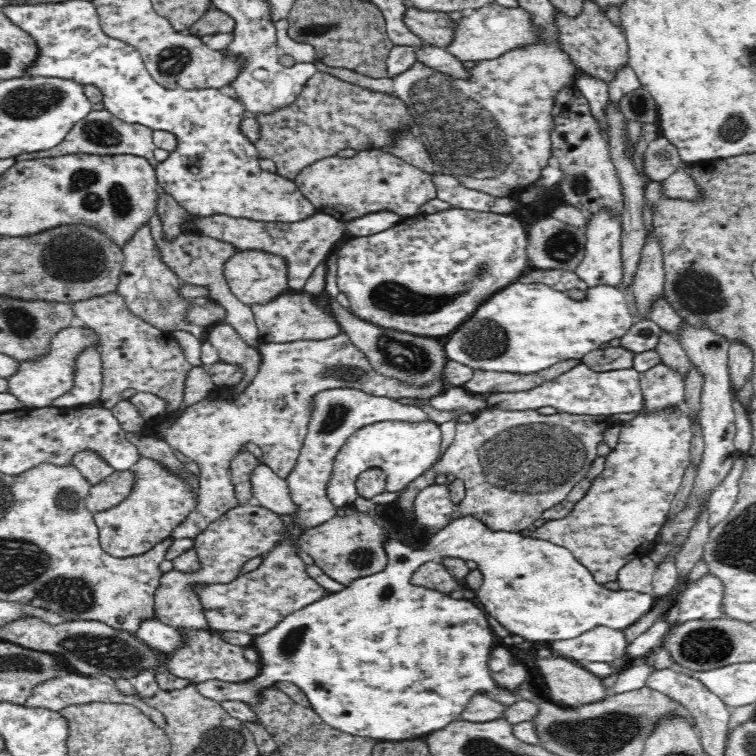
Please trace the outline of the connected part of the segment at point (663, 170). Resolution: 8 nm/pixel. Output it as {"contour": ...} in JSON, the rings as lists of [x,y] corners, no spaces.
{"contour":[[[655,136],[646,146],[644,174],[651,181],[662,182],[674,174],[684,163],[676,147],[664,136]]]}

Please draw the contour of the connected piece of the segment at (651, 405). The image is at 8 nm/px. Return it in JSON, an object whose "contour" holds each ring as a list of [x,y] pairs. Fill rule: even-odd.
{"contour":[[[660,361],[650,370],[642,372],[640,387],[645,403],[645,412],[682,406],[685,401],[683,375]]]}

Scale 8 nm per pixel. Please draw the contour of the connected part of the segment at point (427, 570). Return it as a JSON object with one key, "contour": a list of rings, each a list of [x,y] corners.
{"contour":[[[428,561],[421,564],[413,574],[411,581],[416,586],[427,586],[444,594],[459,589],[453,574],[440,562]]]}

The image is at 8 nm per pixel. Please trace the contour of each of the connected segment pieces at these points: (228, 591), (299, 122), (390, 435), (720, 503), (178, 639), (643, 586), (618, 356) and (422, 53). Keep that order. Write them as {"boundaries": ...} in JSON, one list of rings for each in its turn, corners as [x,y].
{"boundaries":[[[[285,526],[281,536],[281,541],[261,556],[262,563],[255,570],[238,575],[229,583],[202,583],[193,588],[210,629],[246,632],[254,638],[272,630],[286,615],[322,600],[329,593],[307,574],[307,565],[298,555],[300,537],[292,537],[290,528]]],[[[318,70],[305,82],[302,92],[292,104],[276,109],[273,113],[258,113],[254,118],[260,124],[260,137],[253,142],[259,156],[273,160],[278,168],[276,174],[291,181],[294,181],[296,175],[311,166],[313,162],[334,156],[344,148],[352,148],[356,152],[384,149],[394,142],[400,130],[415,131],[412,115],[401,98],[362,88]]],[[[430,419],[422,422],[388,420],[365,426],[352,434],[336,454],[332,476],[326,486],[327,497],[337,508],[352,505],[357,497],[357,478],[374,466],[384,471],[386,491],[398,492],[436,463],[441,442],[440,425]]],[[[744,455],[736,457],[727,477],[709,494],[706,501],[710,528],[716,526],[720,521],[724,521],[735,506],[739,493],[738,480],[742,476],[745,459]]],[[[156,618],[142,620],[135,635],[149,648],[166,657],[184,646],[181,632],[178,632],[176,627],[168,626]]],[[[647,554],[634,556],[618,571],[617,582],[621,589],[639,593],[652,593],[652,575],[657,567]]],[[[619,345],[617,347],[591,350],[580,361],[590,367],[592,371],[597,372],[626,370],[632,368],[634,355],[634,352],[630,352]]],[[[423,43],[416,48],[416,60],[448,77],[470,78],[470,73],[461,60],[450,54],[444,47]]]]}

